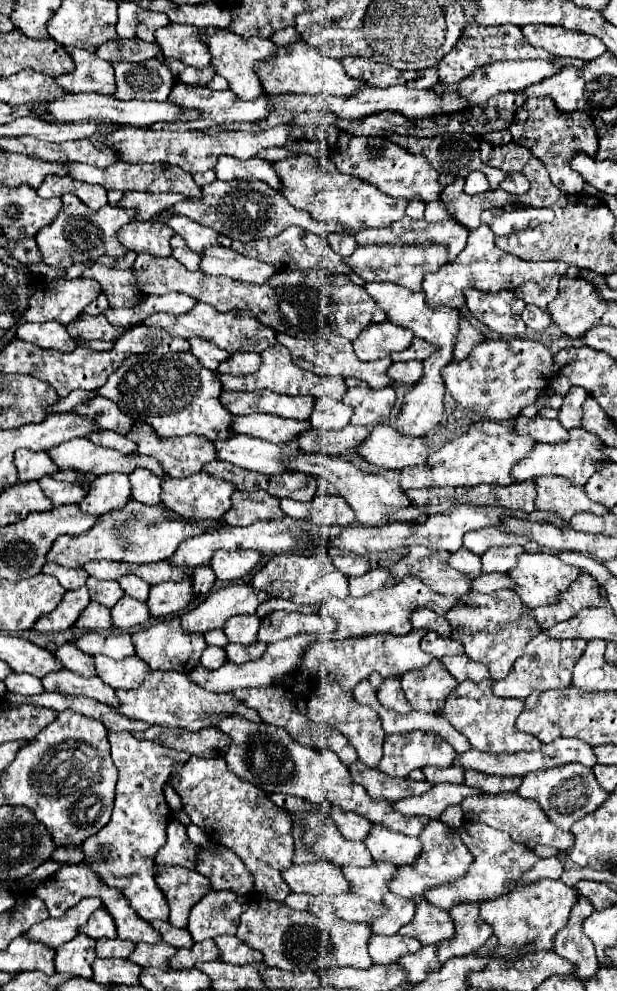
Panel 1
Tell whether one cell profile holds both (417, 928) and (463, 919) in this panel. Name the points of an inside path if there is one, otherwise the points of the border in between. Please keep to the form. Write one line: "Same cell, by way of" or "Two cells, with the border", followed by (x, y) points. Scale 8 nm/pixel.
Two cells, with the border (437, 945), (443, 945), (444, 942), (452, 941), (452, 938), (455, 938), (455, 926), (449, 911)

